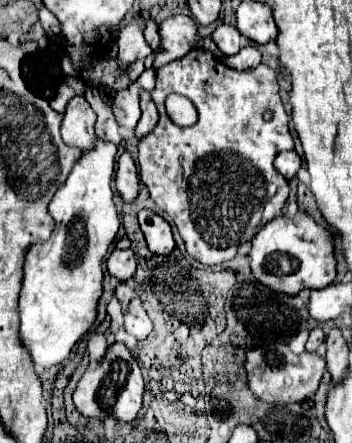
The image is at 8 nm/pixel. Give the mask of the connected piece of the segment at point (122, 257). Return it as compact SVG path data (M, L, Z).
M114 249L112 255L108 257L108 273L112 277L116 277L120 283L128 281L134 277L134 251L132 249Z

